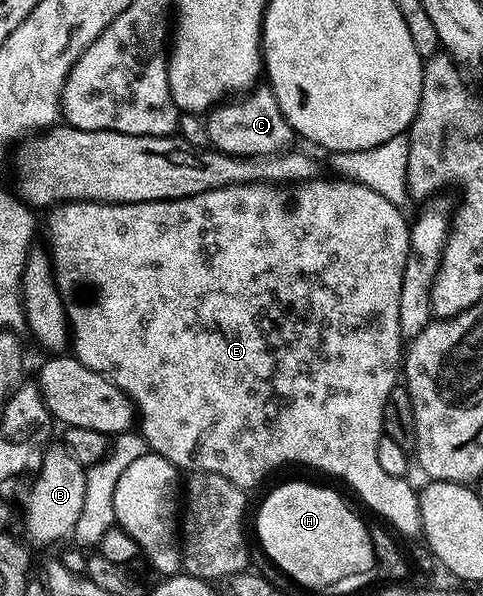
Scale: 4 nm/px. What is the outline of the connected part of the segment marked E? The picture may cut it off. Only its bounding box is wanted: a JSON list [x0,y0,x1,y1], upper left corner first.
[46,178,422,538]

